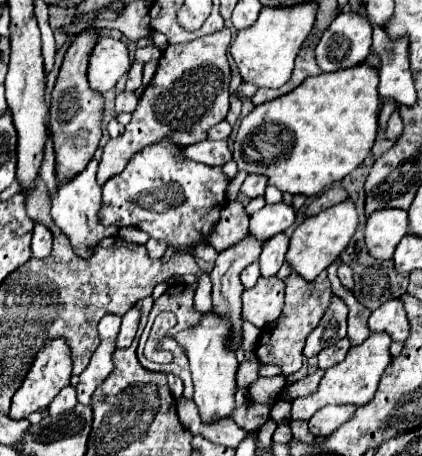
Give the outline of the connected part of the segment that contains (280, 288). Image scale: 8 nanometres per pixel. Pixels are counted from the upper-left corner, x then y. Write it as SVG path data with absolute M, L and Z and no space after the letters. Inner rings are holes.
M276 276L260 278L242 294L242 318L258 328L272 324L284 304L284 282Z

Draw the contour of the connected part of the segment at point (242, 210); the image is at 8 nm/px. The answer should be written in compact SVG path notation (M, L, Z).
M232 200L222 208L222 218L216 224L208 244L212 244L218 252L236 244L248 232L248 214L246 206L240 200Z

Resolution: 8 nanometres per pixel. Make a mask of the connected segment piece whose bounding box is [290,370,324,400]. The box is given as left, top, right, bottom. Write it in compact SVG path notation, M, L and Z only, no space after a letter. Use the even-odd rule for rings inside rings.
M316 370L314 374L308 374L306 378L294 382L294 384L290 386L290 400L298 398L298 396L310 396L312 392L316 392L322 376L324 376L324 370Z

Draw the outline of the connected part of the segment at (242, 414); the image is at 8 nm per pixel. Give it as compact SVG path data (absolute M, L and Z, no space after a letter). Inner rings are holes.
M214 310L202 314L200 322L176 336L176 342L186 350L188 362L190 362L190 372L194 380L194 402L200 410L200 416L204 420L214 420L220 416L234 416L236 424L242 428L260 428L270 416L270 408L254 402L246 402L237 407L234 404L234 394L237 392L236 368L238 368L238 358L236 350L232 348L232 322L228 316L220 316Z

